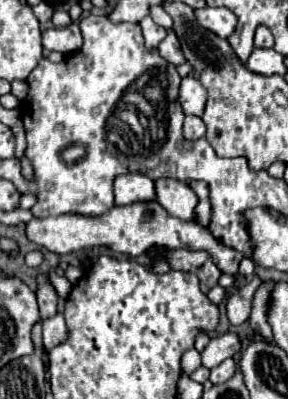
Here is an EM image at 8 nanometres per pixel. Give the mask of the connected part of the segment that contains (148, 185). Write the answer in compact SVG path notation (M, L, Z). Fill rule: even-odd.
M125 173L115 179L115 205L129 205L135 201L153 201L155 181L141 173Z

